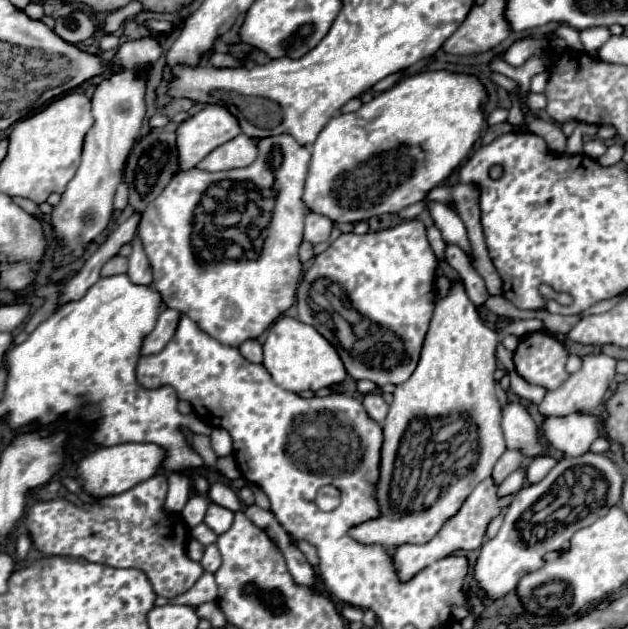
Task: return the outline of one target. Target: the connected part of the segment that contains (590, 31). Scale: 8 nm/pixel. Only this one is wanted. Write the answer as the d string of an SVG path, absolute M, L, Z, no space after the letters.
M587 28L587 30L581 30L581 42L583 42L587 52L599 50L609 38L611 38L609 28Z

